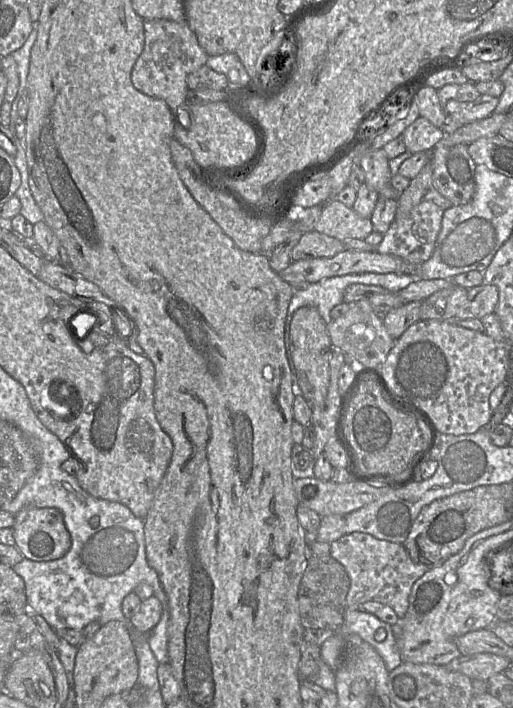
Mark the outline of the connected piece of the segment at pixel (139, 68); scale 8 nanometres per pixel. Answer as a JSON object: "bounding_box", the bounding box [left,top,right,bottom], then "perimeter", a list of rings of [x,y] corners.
{"bounding_box":[131,19,208,115],"perimeter":[[[166,19],[145,20],[144,34],[144,49],[131,72],[132,84],[138,91],[166,102],[175,115],[177,109],[189,100],[188,75],[206,65],[208,55],[200,46],[196,34],[190,29],[187,22],[176,22]]]}

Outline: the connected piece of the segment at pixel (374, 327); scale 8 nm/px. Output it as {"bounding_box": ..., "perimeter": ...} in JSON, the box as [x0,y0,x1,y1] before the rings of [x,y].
{"bounding_box":[327,300,396,368],"perimeter":[[[368,300],[347,304],[349,304],[349,310],[327,325],[333,349],[342,351],[349,360],[356,360],[364,366],[380,368],[396,340],[389,335],[383,318],[372,309]]]}

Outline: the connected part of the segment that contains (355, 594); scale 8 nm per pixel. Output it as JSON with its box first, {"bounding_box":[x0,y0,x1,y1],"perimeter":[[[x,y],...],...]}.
{"bounding_box":[330,532,431,619],"perimeter":[[[362,532],[345,534],[331,542],[330,555],[344,566],[349,575],[350,588],[346,596],[349,609],[356,610],[364,602],[376,601],[390,606],[399,619],[408,610],[413,584],[431,569],[425,564],[414,562],[402,544],[379,540]]]}

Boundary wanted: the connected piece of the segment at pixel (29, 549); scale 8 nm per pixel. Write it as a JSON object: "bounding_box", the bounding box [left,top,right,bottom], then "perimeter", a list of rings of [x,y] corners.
{"bounding_box":[12,507,71,561],"perimeter":[[[26,507],[15,516],[12,527],[15,545],[32,561],[63,557],[71,547],[71,537],[63,514],[56,508]]]}

